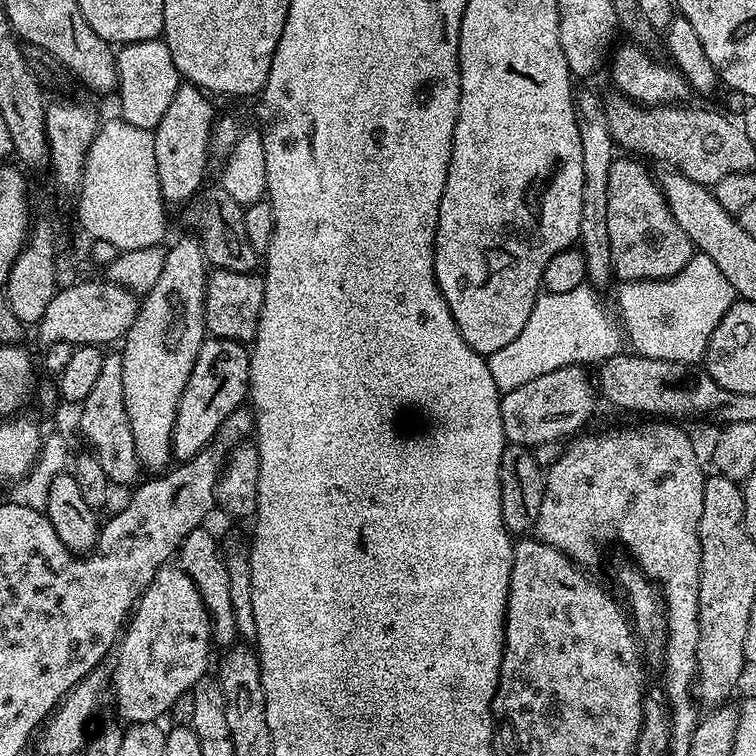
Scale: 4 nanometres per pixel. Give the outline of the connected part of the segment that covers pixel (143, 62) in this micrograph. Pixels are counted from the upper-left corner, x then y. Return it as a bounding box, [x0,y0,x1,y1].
[116,38,182,130]

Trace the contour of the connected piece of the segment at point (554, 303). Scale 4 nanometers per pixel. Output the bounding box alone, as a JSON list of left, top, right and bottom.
[487,282,621,393]

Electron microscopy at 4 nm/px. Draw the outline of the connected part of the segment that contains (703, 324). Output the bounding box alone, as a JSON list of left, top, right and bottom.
[616,251,734,364]

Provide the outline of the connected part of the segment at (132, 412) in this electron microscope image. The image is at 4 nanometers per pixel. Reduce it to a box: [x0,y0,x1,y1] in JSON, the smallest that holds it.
[119,235,209,474]

